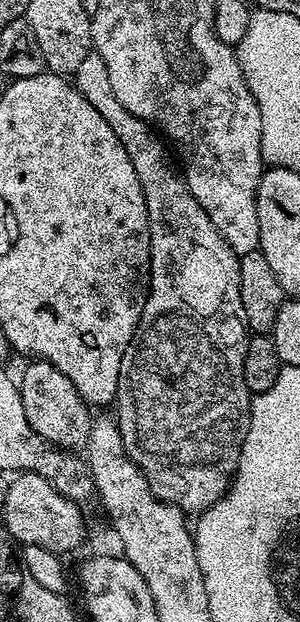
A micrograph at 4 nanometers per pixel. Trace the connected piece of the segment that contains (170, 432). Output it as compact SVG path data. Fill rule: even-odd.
M95 53L88 55L74 74L74 82L82 97L86 97L86 101L90 101L98 113L102 113L106 125L110 125L118 141L122 141L122 149L126 149L134 164L134 173L138 173L148 210L152 246L148 299L144 303L132 344L124 354L114 418L120 426L130 461L138 465L152 492L163 503L172 503L182 512L199 513L224 498L231 487L250 425L248 414L252 408L252 395L246 389L242 373L250 332L244 324L240 296L240 261L232 246L214 229L202 205L194 201L183 174L161 136L134 117L130 109L122 109L122 101L118 101L118 97L114 97L114 89L110 89L110 77L102 57Z

